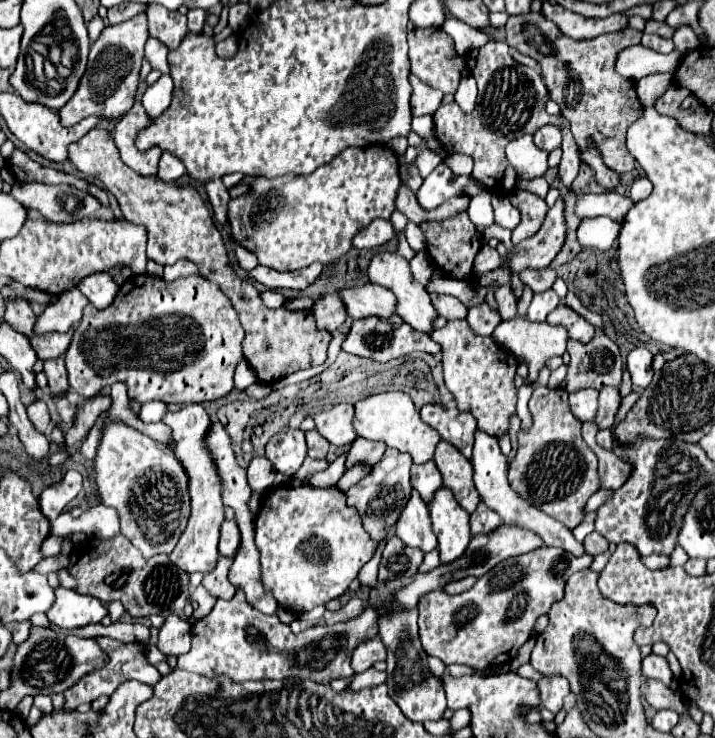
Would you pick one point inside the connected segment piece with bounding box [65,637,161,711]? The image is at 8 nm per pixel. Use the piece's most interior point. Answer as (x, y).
(127, 661)

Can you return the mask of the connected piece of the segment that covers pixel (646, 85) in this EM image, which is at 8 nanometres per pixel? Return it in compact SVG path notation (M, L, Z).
M657 73L657 75L647 75L641 77L637 81L637 95L643 107L653 105L655 97L659 93L663 93L663 89L667 89L667 85L671 83L671 75L669 73Z

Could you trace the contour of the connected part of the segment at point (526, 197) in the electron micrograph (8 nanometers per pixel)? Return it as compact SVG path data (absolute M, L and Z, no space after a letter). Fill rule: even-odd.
M515 189L511 195L511 203L521 211L521 223L513 229L513 243L517 245L519 241L535 235L539 231L539 227L545 221L545 213L547 213L547 203L545 199L523 191L523 189Z

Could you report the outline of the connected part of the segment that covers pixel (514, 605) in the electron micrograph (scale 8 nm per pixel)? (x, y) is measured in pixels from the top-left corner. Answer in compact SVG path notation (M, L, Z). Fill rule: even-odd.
M543 547L535 553L501 561L465 593L447 595L443 589L425 593L419 599L419 635L425 653L439 657L445 665L463 663L483 669L483 665L491 665L499 655L519 649L531 637L537 617L563 599L567 577L591 565L593 557L587 553L583 557L589 557L589 563L579 565L563 549Z

